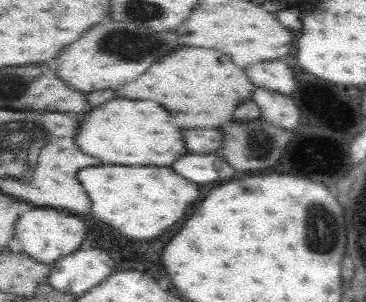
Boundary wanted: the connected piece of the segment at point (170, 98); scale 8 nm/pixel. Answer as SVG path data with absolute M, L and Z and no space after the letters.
M183 47L161 57L151 65L135 83L115 87L115 97L121 99L153 99L171 111L171 119L177 121L179 129L203 129L215 127L231 119L235 105L253 95L253 83L247 81L243 69L239 69L231 57L215 49Z

